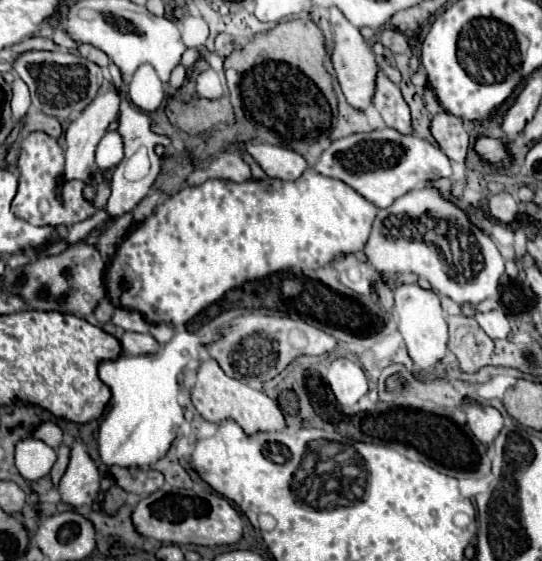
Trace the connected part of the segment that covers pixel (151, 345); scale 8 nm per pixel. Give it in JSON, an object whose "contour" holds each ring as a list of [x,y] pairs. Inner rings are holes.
{"contour":[[[123,332],[117,340],[127,354],[147,354],[151,350],[159,350],[159,344],[155,342],[155,338],[151,334]]]}

